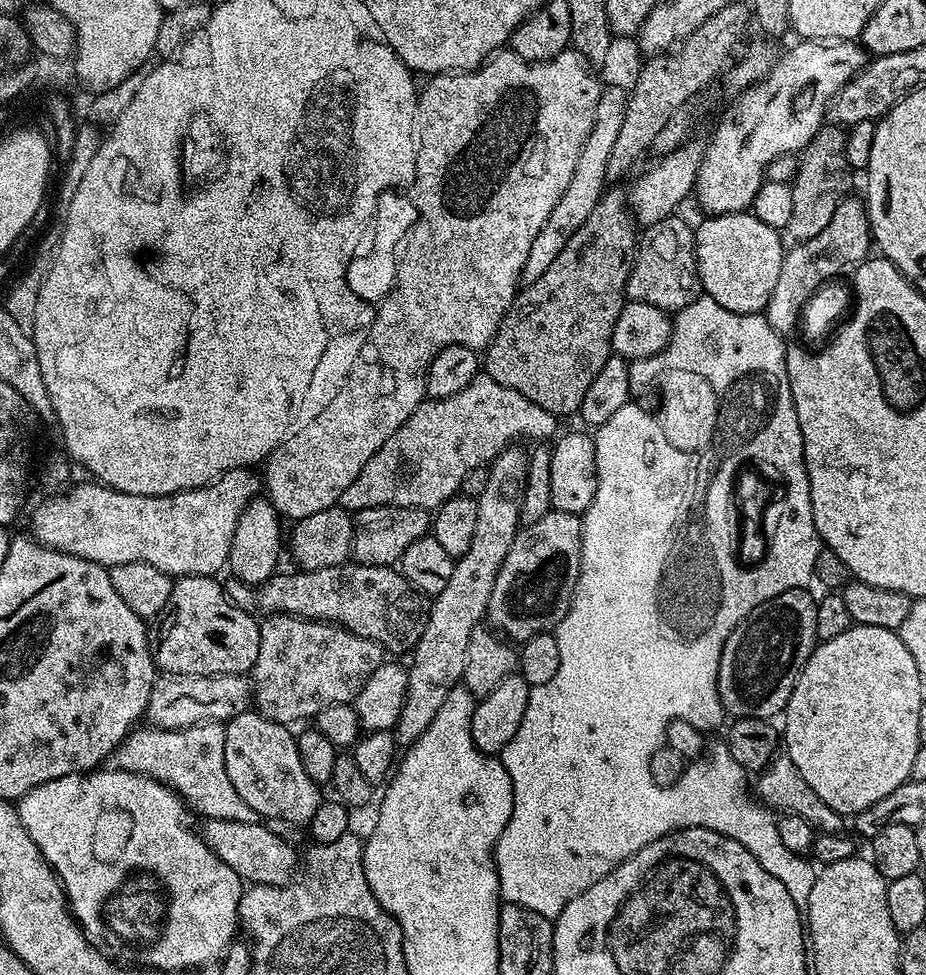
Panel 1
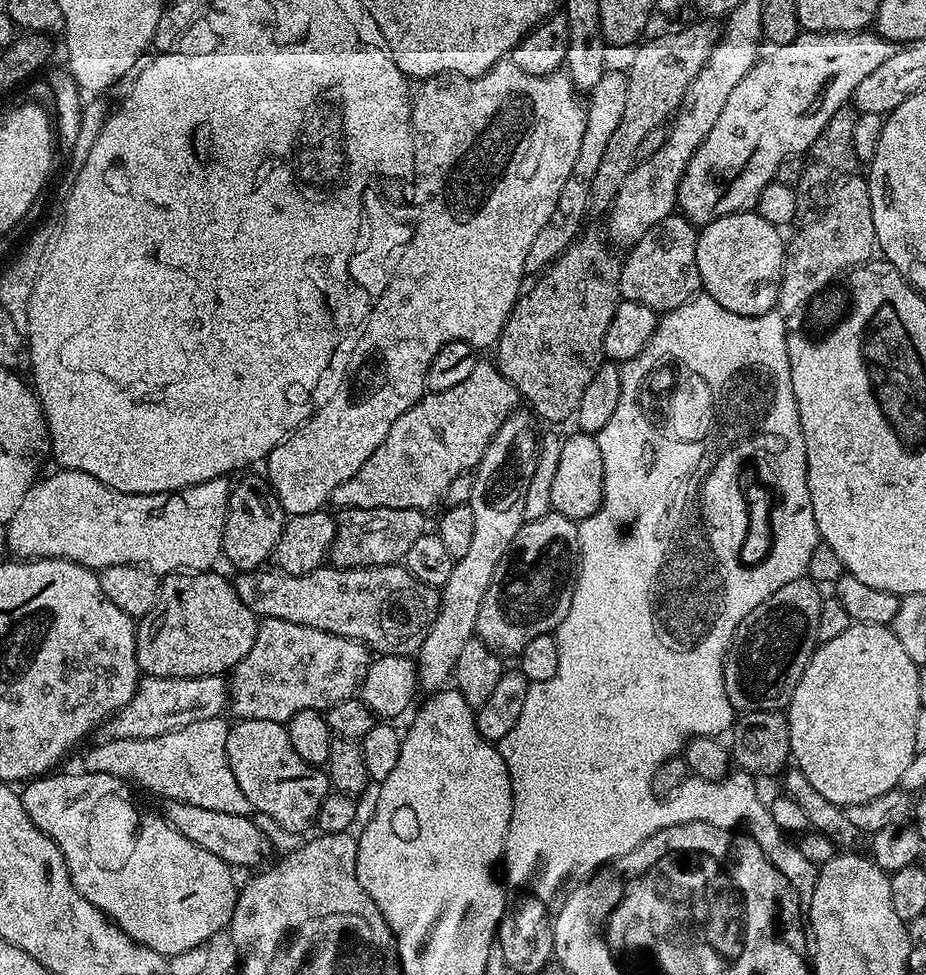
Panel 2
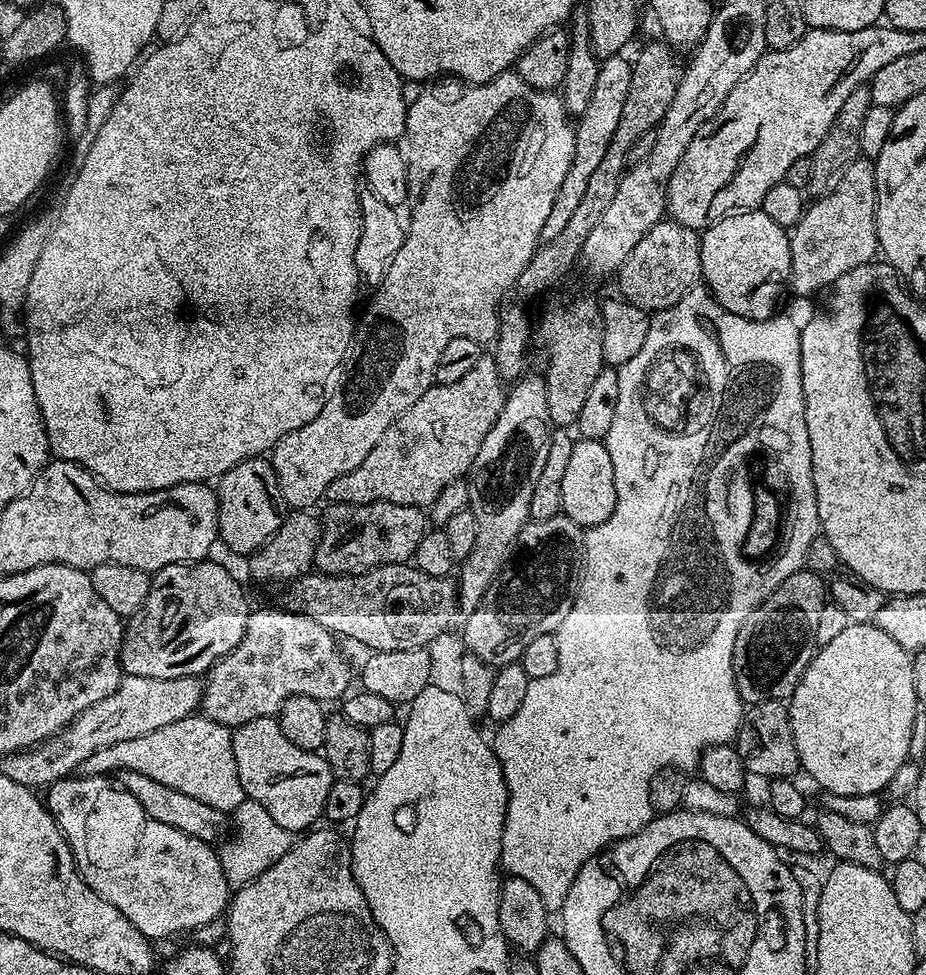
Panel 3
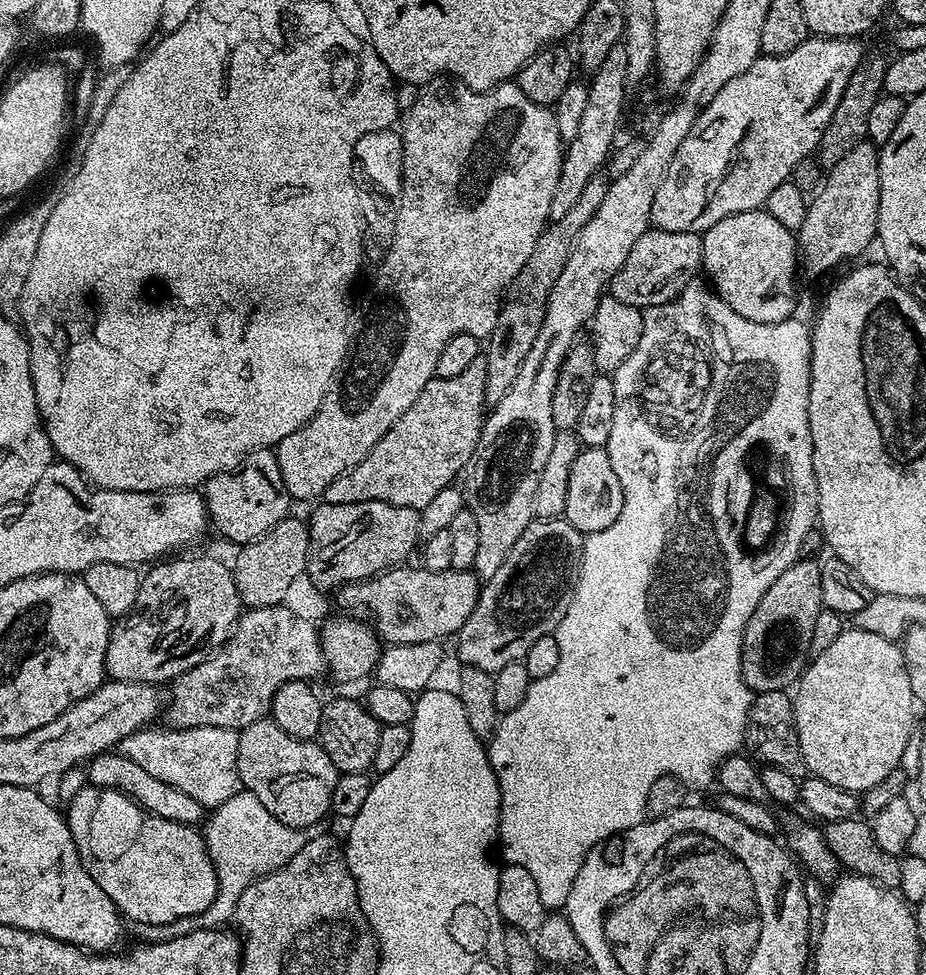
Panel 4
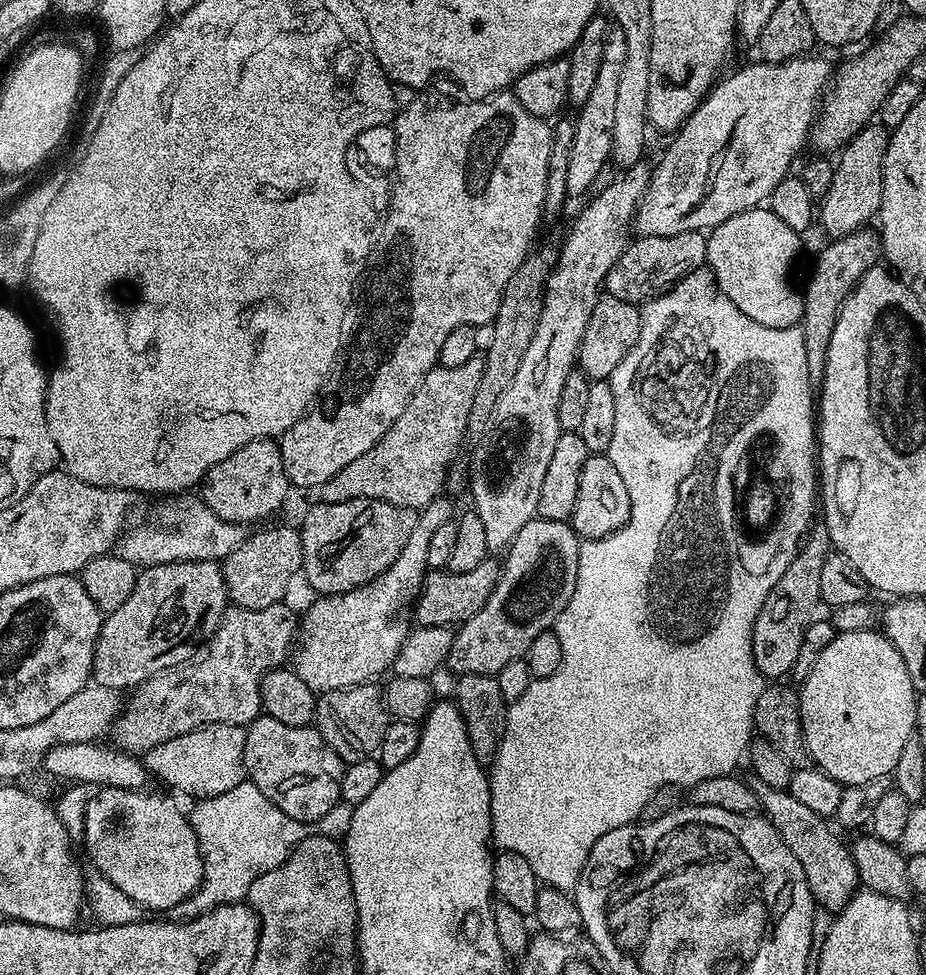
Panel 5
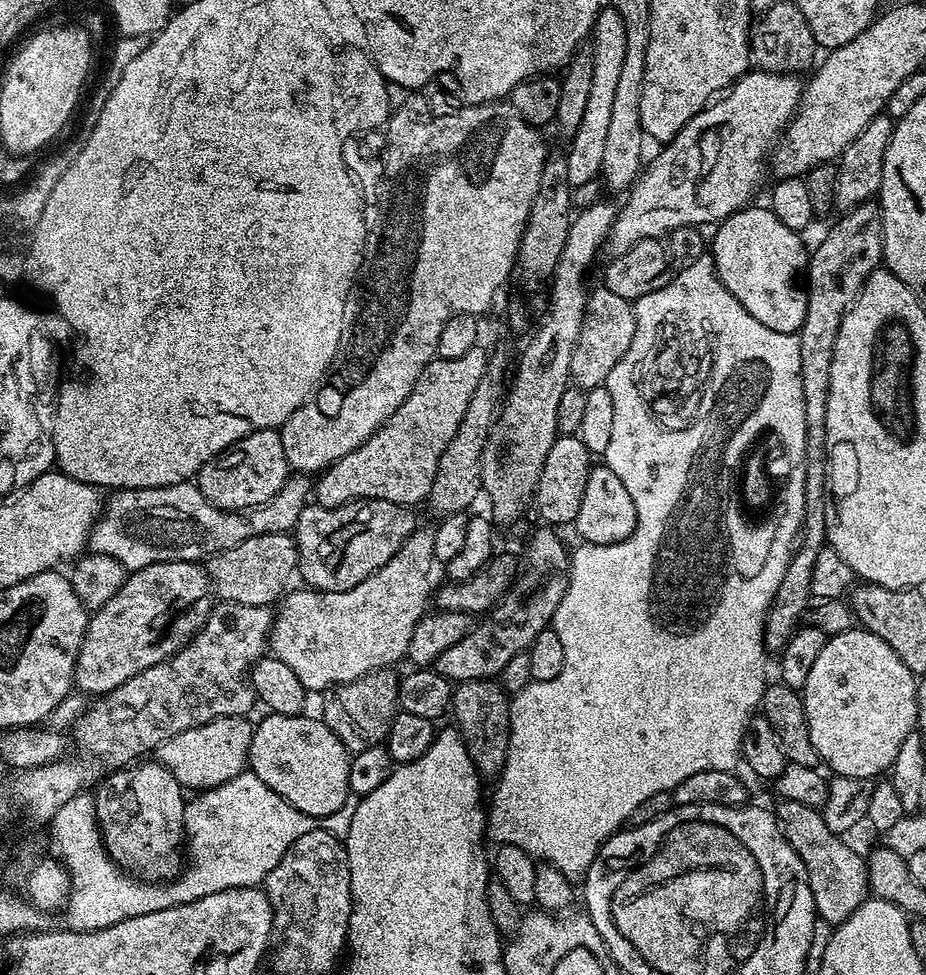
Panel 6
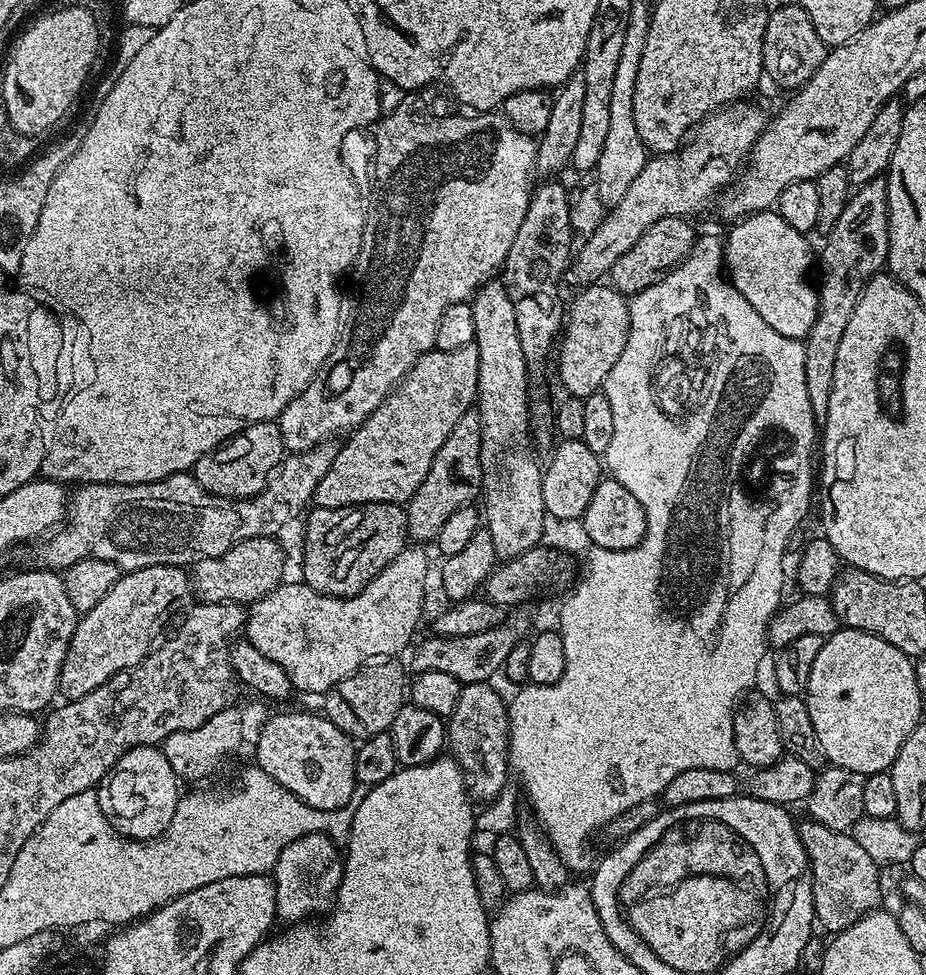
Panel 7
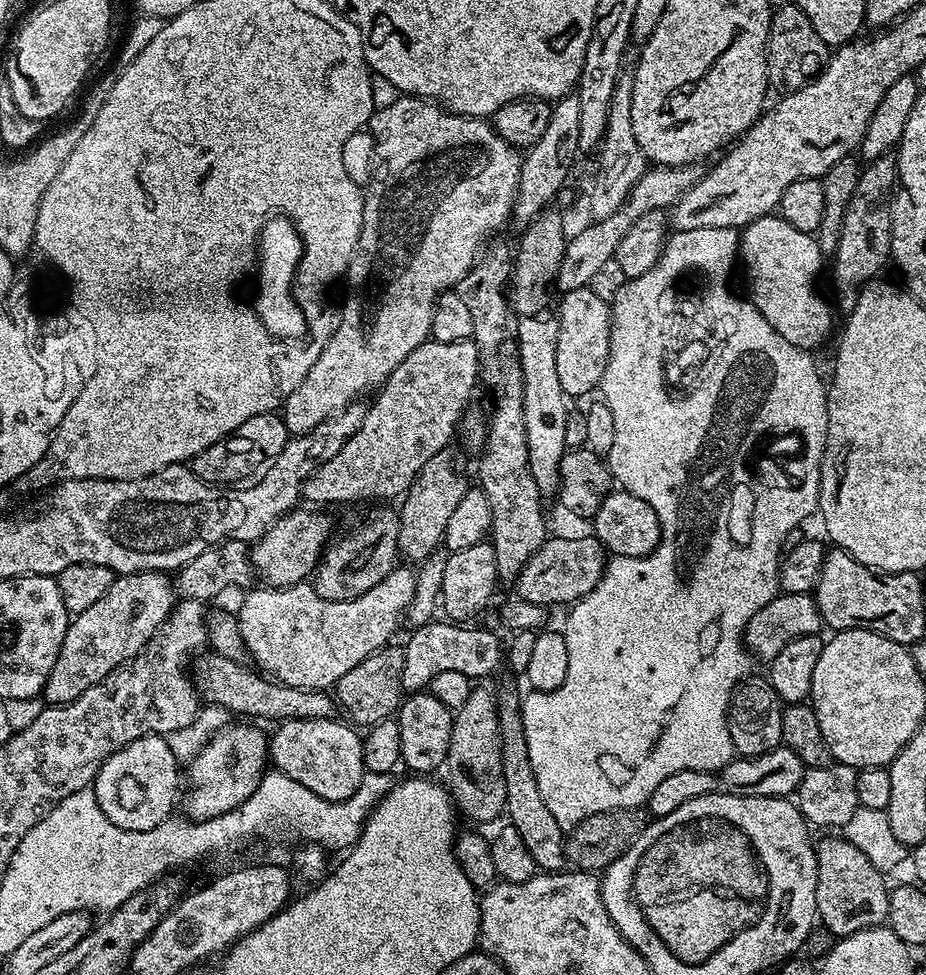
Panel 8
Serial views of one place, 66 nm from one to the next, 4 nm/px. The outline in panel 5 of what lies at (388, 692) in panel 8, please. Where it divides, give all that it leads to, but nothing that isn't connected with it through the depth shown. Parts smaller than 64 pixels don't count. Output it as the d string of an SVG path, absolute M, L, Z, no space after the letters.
M369 682L353 688L322 692L316 698L314 724L322 738L345 762L366 760L379 753L380 743L386 734L390 717L384 709L384 697L379 687Z

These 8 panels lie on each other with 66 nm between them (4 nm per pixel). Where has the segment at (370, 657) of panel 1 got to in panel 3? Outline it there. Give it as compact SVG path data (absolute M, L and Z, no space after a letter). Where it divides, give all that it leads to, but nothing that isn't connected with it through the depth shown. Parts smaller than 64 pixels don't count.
M276 608L249 611L242 642L233 652L228 652L221 660L217 660L203 677L203 717L235 730L239 724L245 724L254 718L275 717L292 695L305 695L321 702L336 699L339 701L353 687L351 684L352 680L354 684L354 668L352 672L347 658L340 653L336 643L338 640L333 633L318 626L318 622L299 611L279 612Z

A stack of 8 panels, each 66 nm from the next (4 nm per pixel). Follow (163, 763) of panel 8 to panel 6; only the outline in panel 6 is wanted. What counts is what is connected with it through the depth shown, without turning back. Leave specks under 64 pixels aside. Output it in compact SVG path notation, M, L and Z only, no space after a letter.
M136 762L131 766L117 768L115 772L104 777L102 783L95 789L94 795L96 798L96 820L100 824L100 835L104 837L104 846L108 849L108 855L116 861L119 867L127 870L133 877L136 878L152 878L148 876L157 876L157 881L168 882L173 879L181 871L182 868L182 841L184 840L184 805L186 803L185 793L182 787L170 773L164 768L163 764L153 762L153 764L144 764L148 762Z

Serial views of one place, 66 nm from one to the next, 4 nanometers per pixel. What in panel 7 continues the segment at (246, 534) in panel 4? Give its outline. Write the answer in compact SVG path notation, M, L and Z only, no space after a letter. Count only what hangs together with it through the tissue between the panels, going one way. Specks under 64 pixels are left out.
M267 420L246 426L213 452L198 458L198 462L190 472L210 494L229 498L247 498L257 496L268 485L269 476L276 471L276 467L280 465L285 455L286 449L282 442L279 423L276 420Z

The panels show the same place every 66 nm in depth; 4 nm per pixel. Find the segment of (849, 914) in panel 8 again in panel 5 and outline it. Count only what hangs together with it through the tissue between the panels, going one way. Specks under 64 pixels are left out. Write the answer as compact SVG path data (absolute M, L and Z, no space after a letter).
M753 779L750 785L763 815L774 826L774 830L778 830L782 842L790 846L790 854L798 858L798 866L802 866L802 874L806 874L813 900L829 914L840 912L861 887L851 849L832 833L833 825L825 817L814 814L814 810L809 810L785 789L771 788L766 786L766 782L757 779Z

